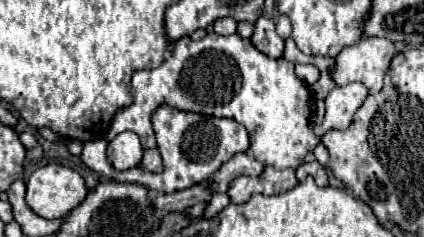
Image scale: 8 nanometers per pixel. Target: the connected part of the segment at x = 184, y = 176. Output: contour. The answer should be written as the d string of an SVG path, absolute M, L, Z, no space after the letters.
M163 105L153 113L151 121L153 121L155 137L159 137L161 145L177 145L175 151L173 149L161 151L163 165L165 165L163 173L157 173L157 175L143 173L145 177L141 179L129 179L129 173L119 173L115 179L135 181L159 193L173 193L173 191L181 191L207 181L235 153L243 153L249 149L249 135L245 127L237 123L235 119L217 119L217 117L207 117L197 113L185 113L169 105Z

